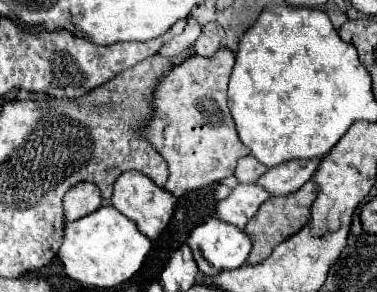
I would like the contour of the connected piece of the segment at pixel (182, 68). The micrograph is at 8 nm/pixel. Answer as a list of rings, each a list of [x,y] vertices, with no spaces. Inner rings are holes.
[[[219,48],[211,58],[195,54],[169,68],[153,90],[153,112],[141,126],[139,136],[153,144],[153,148],[167,160],[171,174],[165,190],[173,196],[205,188],[231,176],[237,160],[249,154],[249,148],[245,148],[237,136],[227,108],[227,82],[233,64],[235,54],[229,48]]]

